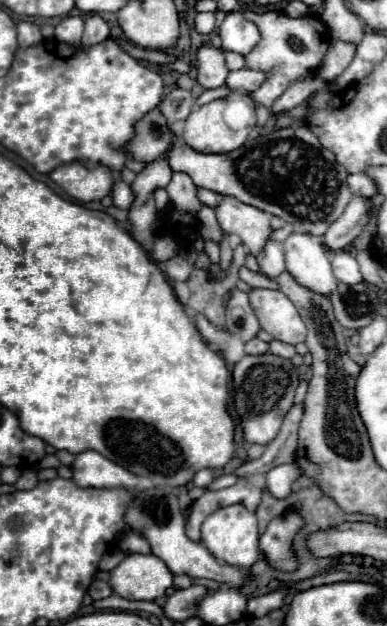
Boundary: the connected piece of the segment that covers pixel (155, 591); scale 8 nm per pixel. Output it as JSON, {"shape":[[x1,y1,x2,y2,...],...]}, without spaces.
{"shape":[[130,553,110,573,110,587,116,595,128,601,156,601,168,591,170,585,170,569,152,553]]}

